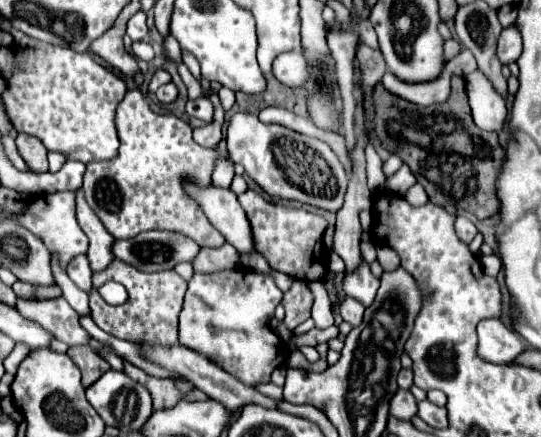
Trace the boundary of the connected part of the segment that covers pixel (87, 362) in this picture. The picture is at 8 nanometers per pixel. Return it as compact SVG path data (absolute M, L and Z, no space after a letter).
M81 344L81 346L71 346L69 348L69 358L79 366L81 374L83 374L83 386L91 386L97 378L101 378L111 366L97 356L95 350L91 350L91 346Z

